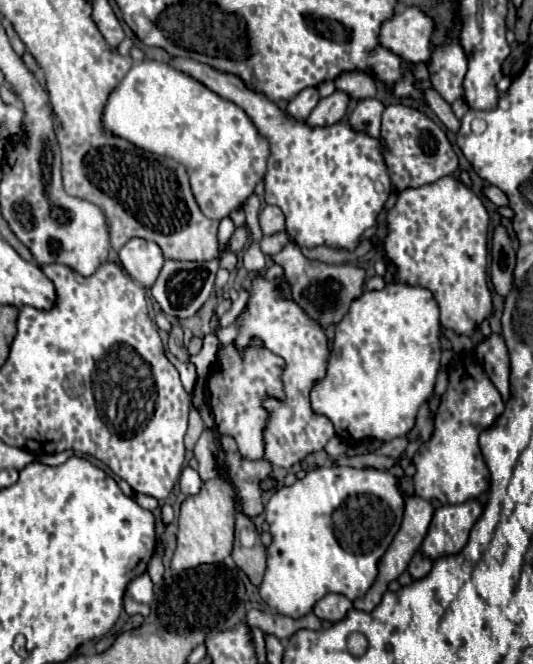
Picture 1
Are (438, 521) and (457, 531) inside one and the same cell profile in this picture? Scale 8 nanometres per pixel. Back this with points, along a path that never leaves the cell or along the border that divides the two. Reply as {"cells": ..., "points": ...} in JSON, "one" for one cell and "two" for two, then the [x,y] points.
{"cells":"one","points":[[444,512],[448,518]]}

